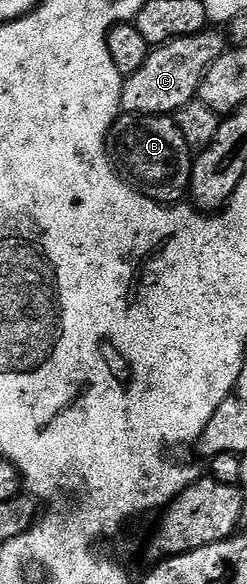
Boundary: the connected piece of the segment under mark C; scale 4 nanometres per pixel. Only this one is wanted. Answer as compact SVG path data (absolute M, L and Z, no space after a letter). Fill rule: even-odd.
M205 29L190 37L178 37L161 47L149 50L146 65L127 76L120 98L123 110L133 115L175 116L199 96L206 73L229 50L230 40L223 30Z

